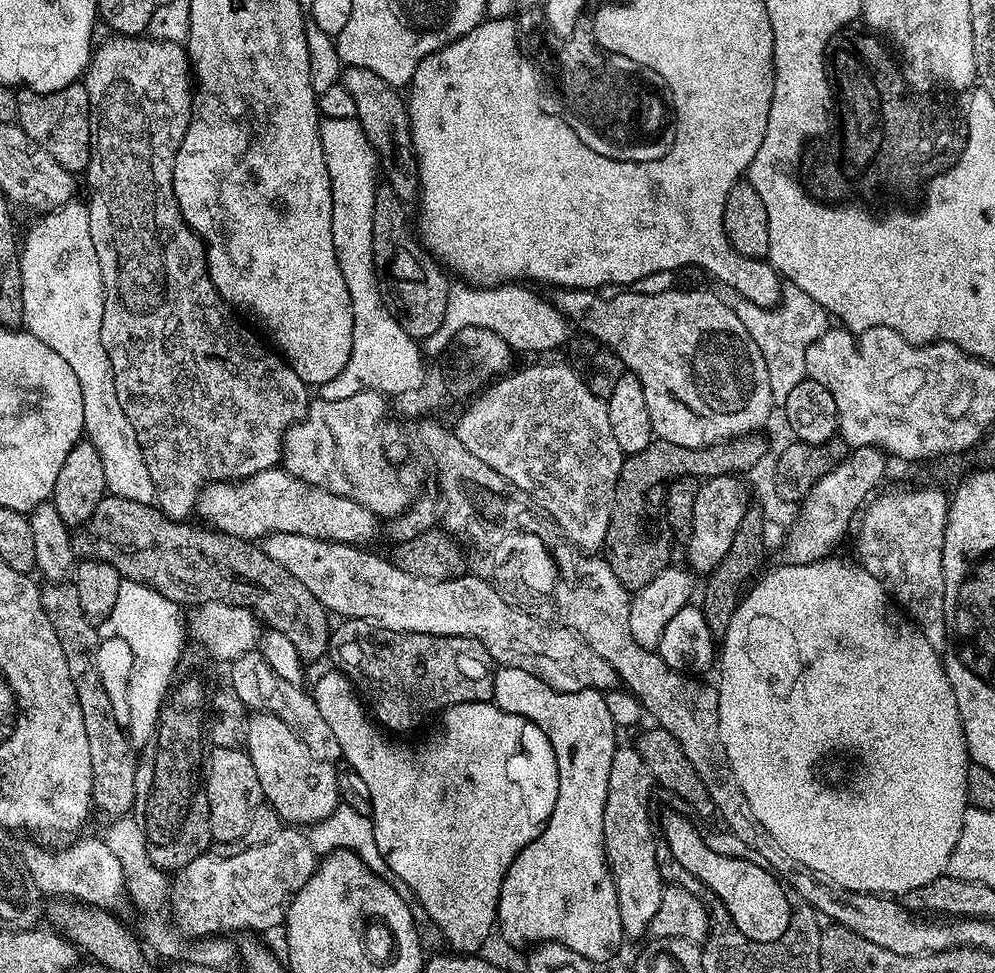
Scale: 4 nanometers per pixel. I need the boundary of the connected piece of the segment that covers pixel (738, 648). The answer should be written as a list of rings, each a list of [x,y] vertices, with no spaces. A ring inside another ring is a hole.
[[[836,559],[815,560],[813,564],[781,563],[780,568],[774,569],[773,572],[766,573],[767,571],[765,571],[745,591],[740,605],[736,607],[730,618],[730,626],[722,634],[722,643],[718,648],[718,672],[720,668],[718,734],[722,738],[722,746],[729,758],[730,770],[734,770],[734,778],[738,778],[738,786],[742,786],[742,794],[746,794],[746,802],[750,802],[750,810],[754,810],[754,818],[758,818],[758,822],[762,822],[762,826],[766,826],[766,830],[770,830],[770,834],[774,834],[774,838],[778,838],[778,844],[782,846],[782,850],[786,850],[786,854],[790,854],[790,858],[794,858],[803,868],[808,868],[827,883],[843,890],[845,893],[891,894],[893,897],[900,898],[903,897],[904,893],[910,890],[918,890],[918,886],[926,886],[926,882],[934,882],[934,878],[947,873],[950,854],[954,854],[954,846],[958,846],[958,834],[962,834],[964,814],[970,807],[968,795],[966,794],[966,774],[968,773],[970,757],[968,747],[964,741],[964,727],[958,714],[958,702],[954,698],[954,690],[948,681],[941,653],[936,652],[934,646],[930,646],[930,642],[926,642],[926,638],[916,629],[916,625],[893,603],[887,588],[882,586],[882,582],[878,582],[878,578],[874,578],[874,574],[870,574],[859,563],[853,562],[851,564],[848,560]]]

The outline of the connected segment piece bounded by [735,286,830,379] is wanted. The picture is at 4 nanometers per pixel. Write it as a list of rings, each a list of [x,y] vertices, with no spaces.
[[[791,286],[783,289],[780,303],[775,308],[762,308],[749,301],[739,301],[735,309],[742,326],[757,343],[758,350],[762,351],[769,379],[772,374],[782,374],[786,368],[805,368],[806,350],[830,327],[830,314],[825,308],[810,295]]]

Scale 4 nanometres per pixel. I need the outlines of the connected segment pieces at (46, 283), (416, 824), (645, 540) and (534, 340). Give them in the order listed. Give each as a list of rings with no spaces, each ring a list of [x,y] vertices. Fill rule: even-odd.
[[[73,202],[62,205],[58,210],[43,213],[40,220],[28,232],[28,237],[23,237],[22,247],[20,249],[20,269],[22,270],[22,294],[26,298],[26,331],[34,334],[54,354],[59,356],[70,365],[70,370],[74,370],[74,375],[78,377],[78,386],[82,386],[82,412],[84,414],[84,436],[98,450],[98,458],[102,458],[102,470],[106,474],[106,489],[113,496],[130,498],[134,502],[143,504],[156,504],[156,487],[150,478],[150,470],[146,466],[146,458],[142,458],[142,446],[138,442],[138,434],[134,426],[130,426],[130,418],[122,414],[122,405],[118,402],[118,393],[114,390],[114,370],[110,370],[110,358],[106,354],[106,346],[102,346],[102,310],[104,309],[104,283],[102,282],[102,266],[98,266],[98,254],[94,254],[94,238],[90,238],[90,222],[88,221],[88,206],[84,202]]]
[[[335,670],[324,672],[316,680],[316,685],[310,688],[310,695],[313,702],[318,706],[318,714],[334,730],[334,738],[338,738],[340,755],[346,761],[347,767],[362,774],[366,787],[370,790],[372,799],[372,825],[374,826],[374,842],[378,842],[378,854],[384,856],[384,863],[387,871],[393,872],[410,891],[416,895],[415,903],[426,910],[429,921],[438,931],[444,935],[444,940],[449,944],[451,951],[456,954],[476,954],[481,951],[480,947],[488,940],[488,935],[493,935],[494,925],[497,923],[496,911],[498,910],[498,898],[502,890],[502,882],[520,851],[547,826],[550,814],[556,805],[558,798],[558,762],[554,758],[554,750],[542,734],[542,730],[534,722],[522,718],[518,714],[510,714],[502,710],[495,702],[483,700],[482,702],[462,702],[444,709],[439,717],[441,728],[433,736],[425,738],[421,744],[395,744],[377,725],[374,723],[367,707],[362,703],[359,695],[354,691],[347,676]]]
[[[753,434],[743,437],[742,442],[735,439],[723,444],[711,444],[705,448],[674,446],[665,440],[653,439],[652,444],[646,446],[646,450],[625,459],[620,477],[616,483],[616,497],[612,503],[612,517],[610,518],[610,526],[606,530],[606,538],[602,549],[605,555],[611,556],[612,567],[610,567],[610,570],[614,570],[614,574],[624,584],[625,588],[635,590],[646,586],[669,565],[670,560],[668,558],[672,550],[671,544],[674,544],[674,536],[670,525],[668,525],[668,519],[663,513],[666,485],[673,480],[687,477],[689,474],[697,474],[696,472],[704,472],[703,474],[744,474],[747,468],[754,467],[764,456],[764,440],[762,437],[763,435]],[[643,524],[648,528],[658,527],[660,533],[657,536],[643,536],[640,533],[640,527]]]
[[[456,282],[448,289],[448,305],[446,318],[442,318],[442,326],[434,330],[422,342],[432,356],[440,356],[455,341],[457,334],[464,327],[490,328],[511,345],[517,353],[563,349],[570,340],[568,320],[556,308],[551,299],[543,300],[530,292],[529,287],[516,282],[505,282],[491,288],[481,288],[467,282]],[[569,331],[569,332],[568,332]]]

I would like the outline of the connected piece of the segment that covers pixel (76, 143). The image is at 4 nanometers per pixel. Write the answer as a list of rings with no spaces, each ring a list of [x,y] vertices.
[[[77,82],[62,90],[53,92],[35,92],[29,88],[20,88],[16,92],[18,114],[16,120],[20,129],[35,142],[58,166],[73,174],[84,174],[92,157],[92,131],[89,114],[92,113],[90,98],[86,86]]]

